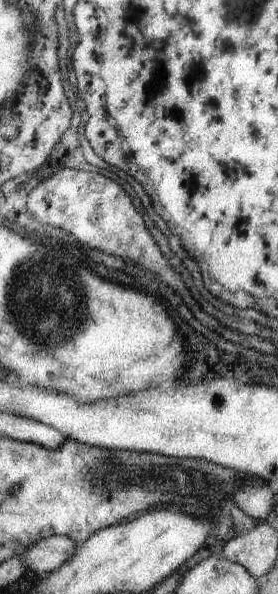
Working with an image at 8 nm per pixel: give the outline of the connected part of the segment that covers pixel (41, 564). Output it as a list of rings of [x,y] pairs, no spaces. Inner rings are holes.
[[[60,534],[47,537],[28,546],[20,556],[28,570],[46,575],[59,567],[73,554],[77,542]]]

